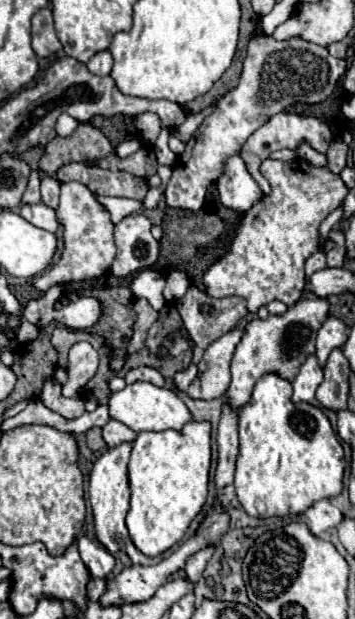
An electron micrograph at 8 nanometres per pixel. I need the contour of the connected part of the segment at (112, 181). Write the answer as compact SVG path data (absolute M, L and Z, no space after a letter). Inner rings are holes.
M81 162L63 164L55 178L59 182L81 182L89 186L97 196L121 196L141 200L147 194L147 180L137 178L123 170L101 170L95 166L85 166Z

